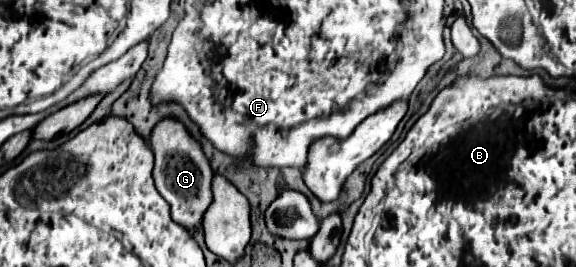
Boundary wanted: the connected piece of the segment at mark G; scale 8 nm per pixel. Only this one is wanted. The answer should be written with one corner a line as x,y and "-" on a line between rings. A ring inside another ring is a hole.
162,118
154,128
150,136
150,146
156,156
154,160
154,184
162,198
168,200
172,220
186,226
188,230
200,226
202,214
212,202
212,192
210,192
210,180
214,176
210,162
196,138
190,136
186,126
180,120
174,118

